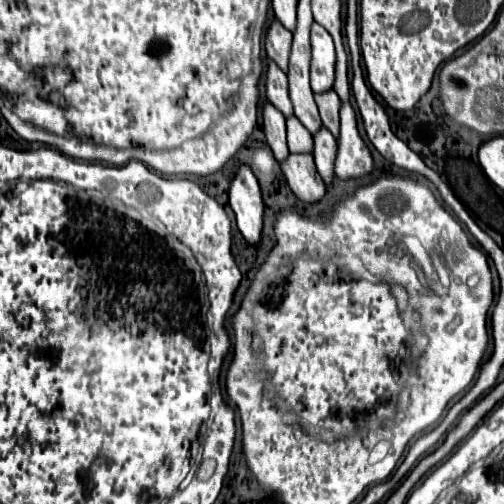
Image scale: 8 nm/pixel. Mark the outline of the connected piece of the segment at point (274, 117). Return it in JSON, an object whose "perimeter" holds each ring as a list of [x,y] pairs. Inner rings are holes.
{"perimeter":[[[266,101],[262,107],[262,125],[266,143],[270,145],[274,157],[278,161],[284,161],[290,153],[286,147],[286,117],[280,115],[280,111],[270,101]]]}

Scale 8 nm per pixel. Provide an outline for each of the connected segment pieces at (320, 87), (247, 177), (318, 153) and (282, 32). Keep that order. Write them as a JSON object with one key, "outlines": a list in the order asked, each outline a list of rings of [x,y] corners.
{"outlines":[[[[312,23],[310,31],[310,45],[312,45],[312,61],[310,61],[310,85],[314,93],[328,91],[334,83],[334,43],[330,33],[318,25]]],[[[248,165],[238,167],[228,189],[228,203],[236,215],[240,233],[248,243],[256,245],[262,233],[264,203],[262,203],[258,179]]],[[[322,125],[314,133],[314,159],[316,159],[316,169],[322,175],[326,183],[332,181],[334,171],[332,171],[332,161],[336,157],[336,139],[334,135]]],[[[272,19],[270,27],[268,27],[268,31],[266,31],[264,47],[266,47],[266,55],[272,57],[272,59],[278,63],[278,67],[280,67],[282,71],[286,71],[286,67],[288,67],[290,43],[292,43],[290,31],[284,29],[278,19]]]]}

